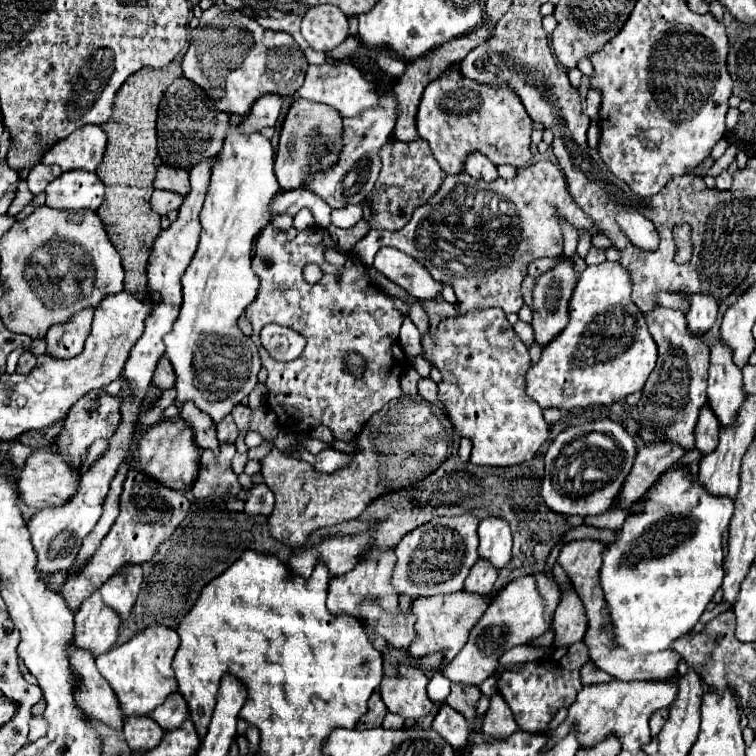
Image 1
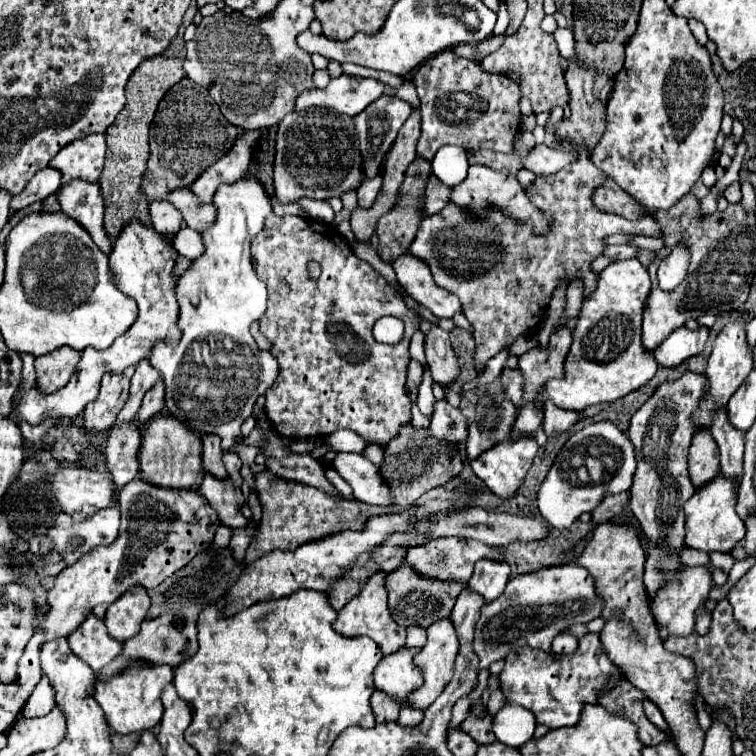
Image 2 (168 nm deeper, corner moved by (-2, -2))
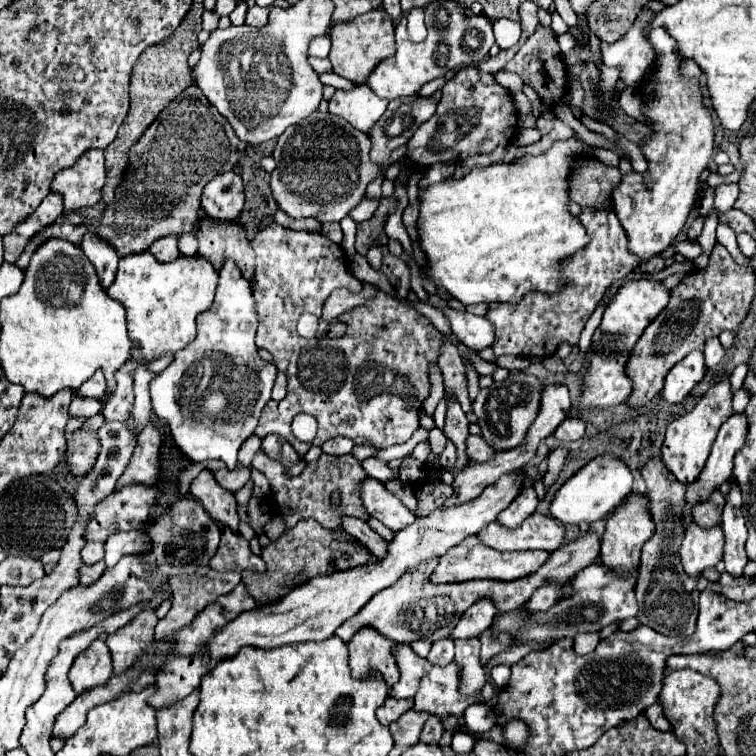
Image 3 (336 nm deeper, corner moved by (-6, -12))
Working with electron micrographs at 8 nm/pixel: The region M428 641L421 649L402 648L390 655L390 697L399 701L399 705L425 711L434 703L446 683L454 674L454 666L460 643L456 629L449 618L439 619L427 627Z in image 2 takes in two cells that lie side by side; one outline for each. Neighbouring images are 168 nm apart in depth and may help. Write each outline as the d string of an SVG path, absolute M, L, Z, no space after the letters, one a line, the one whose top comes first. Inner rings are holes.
M449 618L439 619L431 623L431 626L427 627L427 633L428 641L426 641L426 645L419 649L418 654L414 657L414 663L422 669L423 684L420 688L413 690L413 693L410 693L407 701L407 705L411 708L417 708L421 711L430 707L434 700L438 698L438 695L442 693L446 683L450 682L454 674L456 655L458 655L458 649L460 649L456 629L454 629L454 625Z
M404 647L390 655L390 697L399 705L407 705L410 693L423 684L422 669L414 663L418 652L419 649Z

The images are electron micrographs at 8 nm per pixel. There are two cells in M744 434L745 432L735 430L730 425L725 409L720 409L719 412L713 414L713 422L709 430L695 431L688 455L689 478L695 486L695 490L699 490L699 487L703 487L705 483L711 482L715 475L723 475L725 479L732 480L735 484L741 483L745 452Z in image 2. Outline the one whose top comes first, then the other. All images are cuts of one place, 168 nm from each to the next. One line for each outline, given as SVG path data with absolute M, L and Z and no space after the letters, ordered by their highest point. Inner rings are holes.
M726 410L713 414L709 429L719 449L721 475L733 483L741 483L743 478L743 455L745 452L744 434L730 425Z
M698 430L693 434L688 455L688 471L695 490L699 490L699 487L703 487L705 483L711 482L715 475L721 475L719 449L709 430Z

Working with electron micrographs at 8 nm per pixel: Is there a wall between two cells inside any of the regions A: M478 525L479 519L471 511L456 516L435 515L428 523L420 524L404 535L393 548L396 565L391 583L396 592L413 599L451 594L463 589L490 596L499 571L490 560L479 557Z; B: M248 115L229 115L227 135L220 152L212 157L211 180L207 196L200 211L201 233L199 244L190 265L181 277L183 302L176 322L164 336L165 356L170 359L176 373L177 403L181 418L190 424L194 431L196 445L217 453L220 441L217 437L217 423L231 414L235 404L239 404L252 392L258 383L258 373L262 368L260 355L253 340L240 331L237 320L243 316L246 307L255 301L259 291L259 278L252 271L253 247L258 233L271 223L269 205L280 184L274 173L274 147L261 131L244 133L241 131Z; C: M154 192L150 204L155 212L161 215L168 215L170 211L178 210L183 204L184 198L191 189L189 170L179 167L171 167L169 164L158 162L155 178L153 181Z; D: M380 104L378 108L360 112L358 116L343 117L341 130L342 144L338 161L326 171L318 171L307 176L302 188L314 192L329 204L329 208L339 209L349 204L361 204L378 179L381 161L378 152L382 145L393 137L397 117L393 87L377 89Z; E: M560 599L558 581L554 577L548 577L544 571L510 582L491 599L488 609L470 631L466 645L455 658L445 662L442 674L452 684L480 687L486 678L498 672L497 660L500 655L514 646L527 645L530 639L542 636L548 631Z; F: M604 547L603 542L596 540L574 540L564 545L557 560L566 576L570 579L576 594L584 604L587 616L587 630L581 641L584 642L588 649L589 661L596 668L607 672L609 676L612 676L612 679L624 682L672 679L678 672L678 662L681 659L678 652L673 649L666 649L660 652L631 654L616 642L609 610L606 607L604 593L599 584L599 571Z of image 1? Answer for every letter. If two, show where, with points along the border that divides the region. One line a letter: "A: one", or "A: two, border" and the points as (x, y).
A: two, border (479, 557), (471, 565), (467, 573), (463, 584), (464, 588)
B: two, border (179, 404), (187, 401), (192, 402), (216, 423)
C: two, border (155, 189), (166, 188), (177, 191), (184, 197)
D: one
E: one
F: one

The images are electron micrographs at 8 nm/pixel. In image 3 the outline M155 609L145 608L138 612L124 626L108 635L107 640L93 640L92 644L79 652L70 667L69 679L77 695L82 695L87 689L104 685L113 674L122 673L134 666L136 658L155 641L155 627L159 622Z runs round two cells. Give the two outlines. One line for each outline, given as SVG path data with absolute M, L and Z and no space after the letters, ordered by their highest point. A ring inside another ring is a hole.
M145 608L124 626L108 635L105 641L112 657L113 673L122 673L134 666L136 658L155 641L155 627L159 622L155 609Z
M97 639L75 657L70 667L69 679L76 694L82 695L87 689L104 685L113 674L108 645Z

